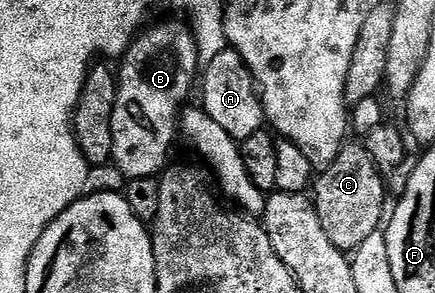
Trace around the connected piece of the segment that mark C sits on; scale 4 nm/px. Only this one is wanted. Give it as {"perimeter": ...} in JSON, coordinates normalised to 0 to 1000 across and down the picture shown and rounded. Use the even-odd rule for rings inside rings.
{"perimeter":[[[814,481],[789,498],[770,546],[731,587],[720,625],[722,652],[720,689],[733,730],[738,782],[756,795],[756,823],[766,823],[775,850],[791,863],[814,863],[853,795],[874,785],[885,747],[885,611],[857,536],[848,536],[841,498],[825,491],[823,502]]]}

